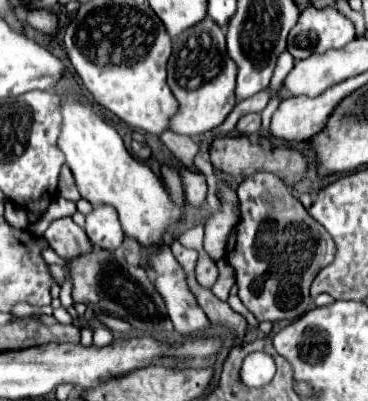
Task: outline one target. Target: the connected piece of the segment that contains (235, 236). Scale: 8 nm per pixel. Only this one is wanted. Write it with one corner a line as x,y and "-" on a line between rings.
255,172
255,176
247,178
247,186
239,186
239,202
241,202
241,220
231,232
227,244
227,258
235,270
239,298
245,308
261,322
261,320
293,320
303,316
309,308
313,308
313,300
309,296
311,282
319,274
321,268
329,266
335,258
335,242
327,234
327,230
309,216
303,204
291,196
283,180
271,172

